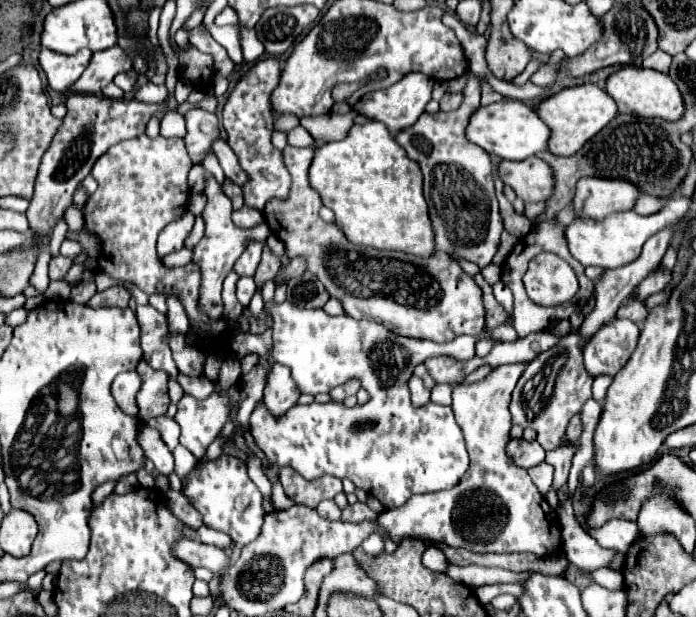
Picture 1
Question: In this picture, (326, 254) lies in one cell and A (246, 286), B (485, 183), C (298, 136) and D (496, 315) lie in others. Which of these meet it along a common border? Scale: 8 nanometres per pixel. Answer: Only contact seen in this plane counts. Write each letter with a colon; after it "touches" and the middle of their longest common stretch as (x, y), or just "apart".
A: apart
B: touches (443, 251)
C: touches (300, 146)
D: touches (481, 298)

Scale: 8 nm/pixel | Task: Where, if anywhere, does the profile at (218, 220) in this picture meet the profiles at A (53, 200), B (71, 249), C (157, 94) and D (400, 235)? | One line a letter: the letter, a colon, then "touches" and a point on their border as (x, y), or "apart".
A: apart
B: apart
C: apart
D: apart

